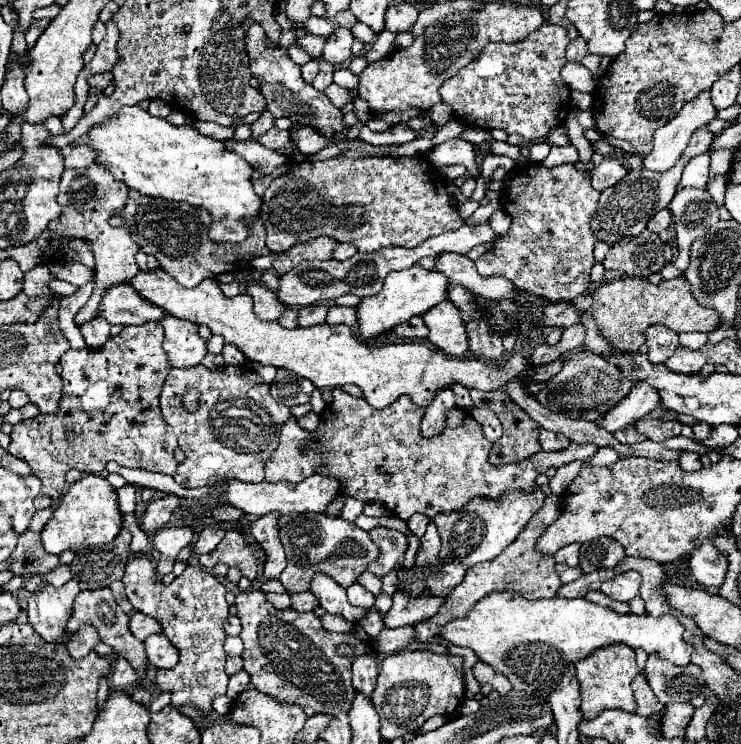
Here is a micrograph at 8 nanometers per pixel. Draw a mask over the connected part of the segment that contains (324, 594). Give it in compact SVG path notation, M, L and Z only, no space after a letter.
M317 572L317 576L313 576L309 592L317 596L321 608L325 608L329 614L343 614L343 618L351 622L359 622L367 614L367 610L351 606L347 602L345 590L339 588L339 584L335 584L335 580L323 572Z

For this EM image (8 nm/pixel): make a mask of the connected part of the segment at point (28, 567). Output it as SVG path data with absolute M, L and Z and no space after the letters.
M51 508L37 510L31 518L27 532L23 536L19 536L17 550L11 554L13 564L7 568L15 576L31 576L31 574L45 576L51 568L55 568L59 564L59 556L45 552L45 548L41 544L41 530L47 524L47 520L51 518L51 514L53 514Z

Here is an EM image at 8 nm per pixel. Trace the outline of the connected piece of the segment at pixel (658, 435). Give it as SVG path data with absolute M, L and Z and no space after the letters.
M663 410L651 412L651 416L639 418L635 422L635 428L653 442L663 442L667 438L681 434L681 424L677 420L663 420Z

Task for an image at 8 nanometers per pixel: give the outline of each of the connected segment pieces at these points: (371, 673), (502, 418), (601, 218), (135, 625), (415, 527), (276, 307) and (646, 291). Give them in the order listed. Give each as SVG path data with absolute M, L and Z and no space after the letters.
M361 656L353 660L353 688L371 698L377 684L377 660L375 656Z
M471 390L471 398L475 402L475 406L485 406L485 408L491 408L499 422L503 424L503 436L493 444L493 450L491 450L491 456L489 456L489 462L491 464L511 464L511 462L521 462L525 460L527 456L533 456L541 450L539 446L539 424L535 420L531 420L531 416L527 412L523 412L511 398L505 390L499 390L499 392L479 392L479 390Z
M699 128L693 138L689 140L687 148L683 150L681 158L677 160L677 164L665 172L651 172L651 170L629 170L629 174L615 186L611 188L605 188L601 192L601 198L599 198L599 204L597 204L597 210L591 218L591 230L593 230L593 236L595 240L603 240L607 242L609 246L627 238L627 236L639 236L645 226L647 226L647 220L651 220L655 216L655 212L667 208L667 204L671 202L671 198L675 196L677 192L677 186L679 186L679 180L681 180L681 172L685 168L685 164L697 156L697 154L703 154L709 150L709 142L711 142L713 134L707 130L707 128Z
M135 612L135 614L131 616L131 632L133 632L135 638L145 640L147 636L151 636L151 634L161 634L163 630L161 630L161 626L157 624L155 618L145 616L145 614L141 614L141 612Z
M415 514L415 516L411 516L411 520L407 522L409 530L411 530L415 536L419 536L419 538L425 534L427 524L429 524L429 518L427 518L427 516L423 516L423 514Z
M249 282L247 294L253 298L253 302L255 302L255 314L261 320L277 320L287 310L287 306L277 300L275 292L271 292L271 290L263 288L263 286L253 288L253 282Z
M685 276L673 280L663 280L661 284L651 284L643 278L619 278L613 282L601 284L593 292L591 314L613 346L621 352L637 352L645 344L645 330L653 324L663 324L677 334L681 332L703 332L711 334L721 324L721 316L713 308L701 306L693 294Z

